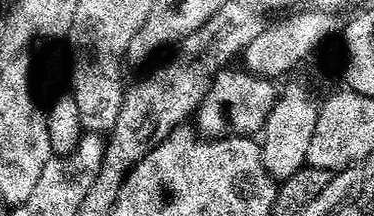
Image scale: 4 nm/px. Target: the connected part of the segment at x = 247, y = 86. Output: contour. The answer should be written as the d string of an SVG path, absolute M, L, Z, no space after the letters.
M247 69L242 75L217 73L202 105L196 110L194 127L205 139L223 139L225 135L255 136L261 130L278 98L278 87L271 78L252 74Z

